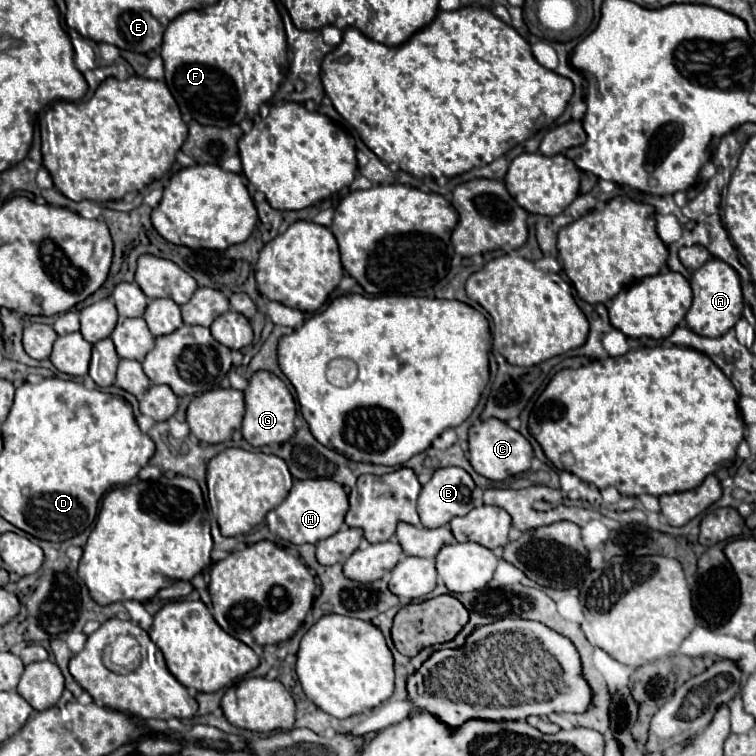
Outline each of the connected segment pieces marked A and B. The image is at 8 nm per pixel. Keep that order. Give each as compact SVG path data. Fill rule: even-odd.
M692 245L692 247L680 249L682 265L694 271L694 275L690 279L690 285L694 291L694 303L686 313L686 323L698 335L720 337L728 329L732 329L736 325L736 321L742 317L742 289L740 289L738 273L728 263L724 263L716 257L710 261L708 259L710 259L710 253L702 245Z
M460 467L438 469L422 487L418 497L418 515L424 527L448 525L452 517L466 515L472 507L472 477Z

